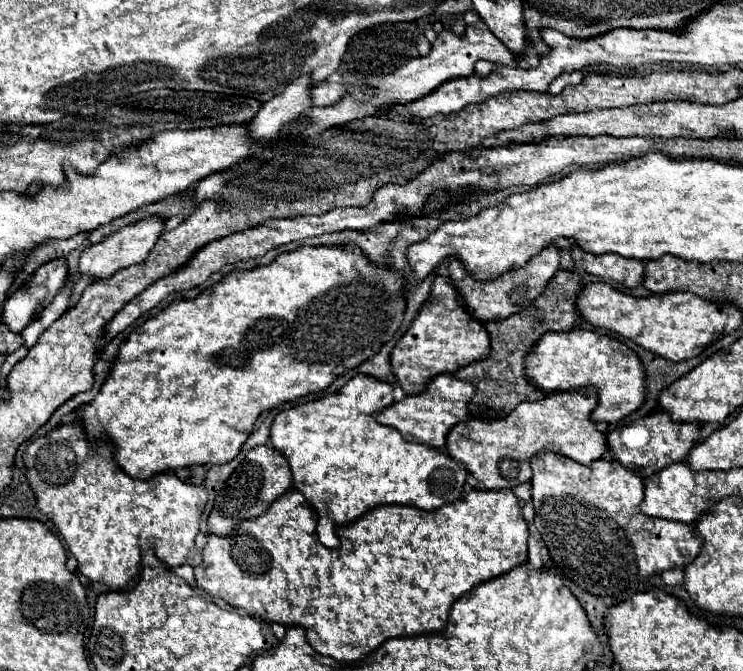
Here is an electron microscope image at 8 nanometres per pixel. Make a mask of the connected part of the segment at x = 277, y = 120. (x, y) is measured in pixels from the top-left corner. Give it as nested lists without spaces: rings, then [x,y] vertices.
[[[308,75],[288,83],[284,93],[272,97],[260,107],[258,115],[252,119],[252,135],[258,139],[272,137],[284,123],[294,121],[304,109],[312,107],[310,89],[314,85],[316,83],[312,83],[312,77]]]

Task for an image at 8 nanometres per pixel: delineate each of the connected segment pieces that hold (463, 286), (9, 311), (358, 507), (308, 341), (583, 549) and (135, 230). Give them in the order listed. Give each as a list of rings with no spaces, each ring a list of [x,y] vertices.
[[[550,245],[550,247],[542,249],[542,253],[538,253],[536,257],[532,257],[524,267],[518,267],[514,271],[508,271],[508,273],[496,277],[496,279],[490,279],[490,281],[478,281],[478,279],[474,279],[464,269],[464,265],[460,261],[456,261],[456,259],[450,261],[450,265],[448,265],[450,279],[454,281],[456,289],[464,297],[466,307],[480,321],[506,319],[506,317],[518,313],[520,309],[526,309],[540,295],[540,291],[556,275],[558,269],[560,269],[560,253],[558,253],[558,247],[556,245]]]
[[[64,257],[52,259],[48,263],[42,263],[30,281],[30,285],[24,289],[16,289],[10,299],[4,301],[2,319],[4,323],[16,333],[28,327],[30,321],[38,317],[38,313],[52,303],[58,289],[64,285],[68,275],[68,263]]]
[[[358,373],[352,377],[340,391],[326,395],[316,401],[308,401],[290,409],[284,409],[276,415],[270,431],[270,443],[284,453],[292,469],[294,489],[298,489],[318,511],[318,521],[328,519],[334,525],[334,533],[338,525],[352,523],[364,513],[372,511],[380,505],[412,505],[424,511],[434,511],[444,503],[452,503],[460,497],[466,469],[444,451],[434,449],[424,443],[406,441],[396,429],[376,423],[372,417],[376,411],[394,403],[392,397],[394,385],[388,381],[380,381],[370,375]]]
[[[320,245],[320,247],[300,247],[290,253],[278,255],[270,265],[256,267],[252,271],[232,271],[226,275],[220,283],[208,287],[204,293],[200,293],[196,299],[180,299],[168,305],[160,315],[148,319],[144,325],[140,325],[136,331],[130,333],[130,337],[122,343],[120,355],[102,385],[96,399],[84,407],[80,407],[76,413],[84,419],[86,433],[92,443],[98,439],[110,439],[116,447],[114,457],[118,465],[132,477],[132,479],[148,479],[156,473],[178,469],[178,467],[192,467],[192,465],[222,465],[232,461],[238,453],[248,435],[254,429],[254,421],[262,411],[274,409],[282,403],[300,399],[308,393],[324,391],[336,377],[344,375],[346,371],[358,367],[362,361],[374,357],[384,341],[388,343],[394,333],[398,331],[398,325],[402,325],[406,311],[406,279],[396,269],[388,269],[386,265],[376,265],[368,257],[364,257],[362,249],[358,245]]]
[[[540,451],[538,455],[534,455],[532,459],[532,501],[534,501],[534,509],[536,509],[536,517],[534,517],[534,525],[536,529],[540,531],[548,551],[550,551],[550,557],[556,565],[556,569],[570,581],[574,581],[576,585],[580,585],[582,589],[586,589],[588,593],[594,593],[594,595],[618,595],[634,585],[638,585],[644,577],[650,577],[650,575],[656,575],[656,573],[662,573],[666,569],[672,569],[672,567],[686,567],[690,565],[690,561],[700,553],[700,547],[702,547],[702,539],[694,533],[692,527],[688,527],[686,523],[680,523],[678,521],[670,521],[659,518],[646,517],[642,511],[640,511],[640,503],[644,499],[644,481],[638,473],[626,469],[624,465],[620,465],[618,461],[608,461],[608,459],[598,459],[598,461],[592,461],[590,465],[580,465],[564,455],[558,455],[558,453],[552,453],[552,451]]]
[[[152,215],[152,217],[146,217],[146,219],[140,219],[132,225],[126,225],[126,227],[120,227],[118,231],[110,233],[106,239],[102,239],[100,243],[96,245],[90,245],[82,251],[82,257],[80,257],[80,273],[86,273],[90,277],[110,277],[114,275],[116,271],[120,269],[126,269],[130,265],[136,265],[136,263],[144,263],[148,253],[152,251],[152,247],[156,245],[158,237],[164,233],[164,223],[166,219],[160,217],[160,215]]]

